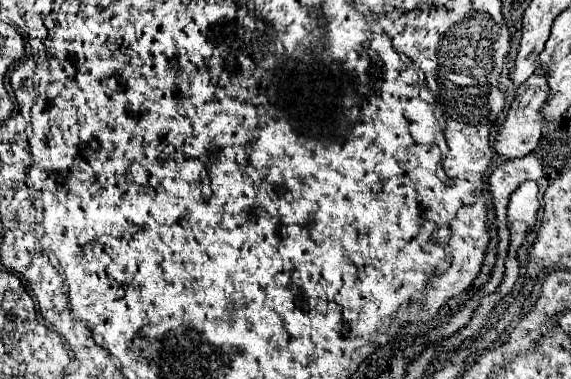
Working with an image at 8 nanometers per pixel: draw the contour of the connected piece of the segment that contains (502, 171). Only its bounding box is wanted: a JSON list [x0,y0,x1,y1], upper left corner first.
[489,154,543,218]

